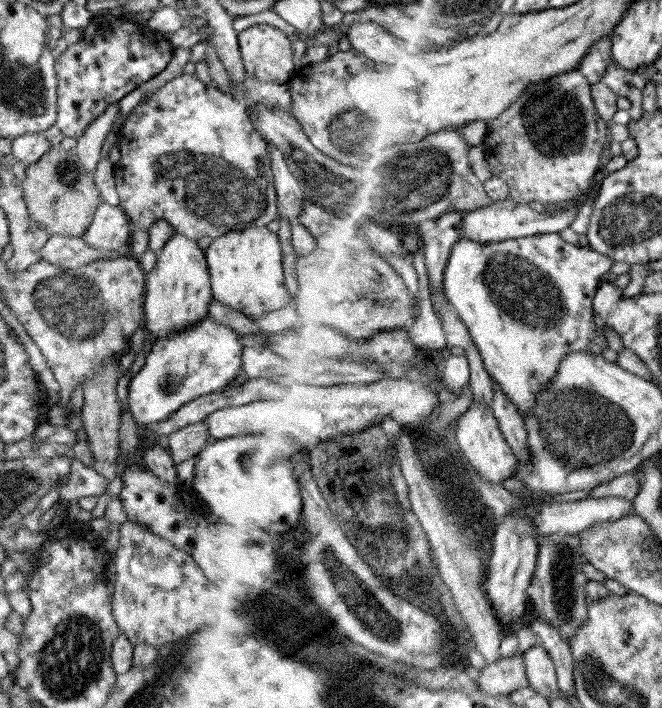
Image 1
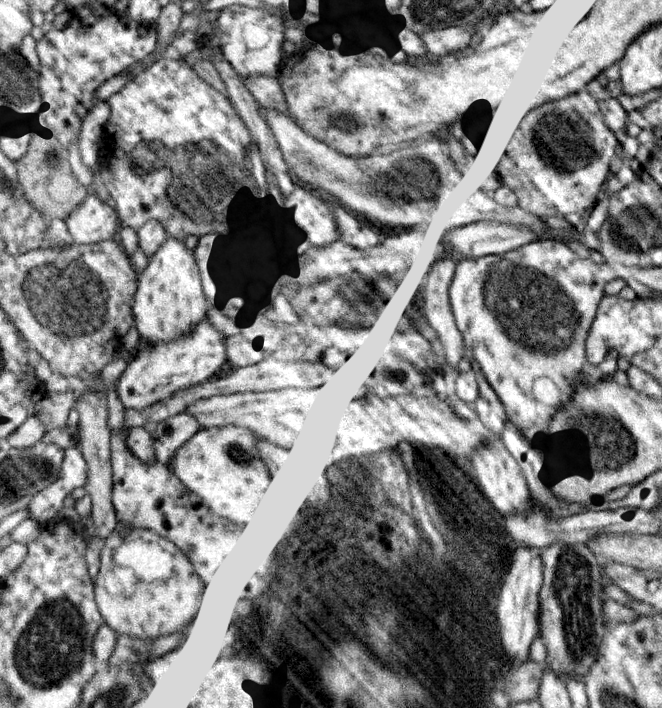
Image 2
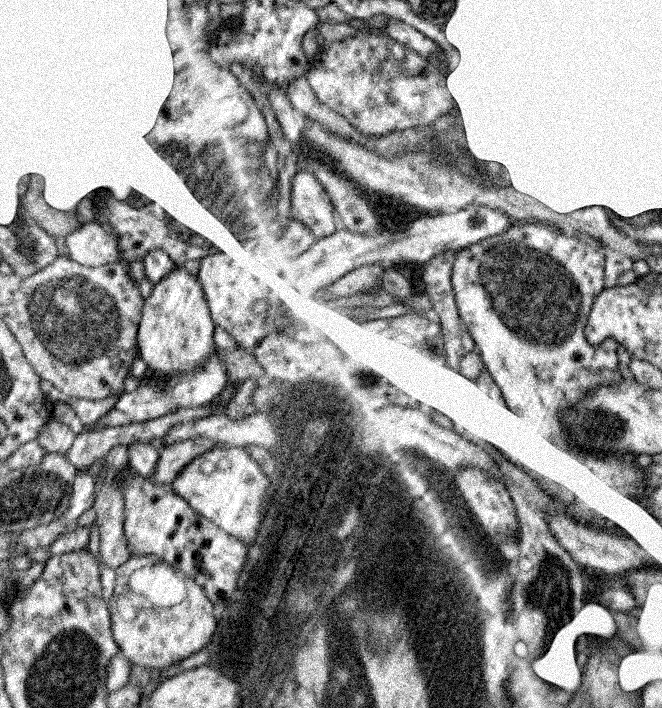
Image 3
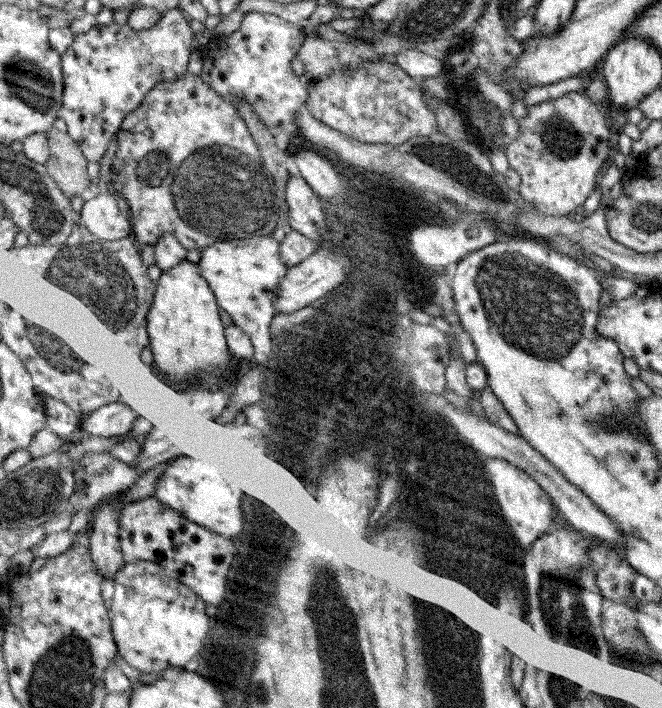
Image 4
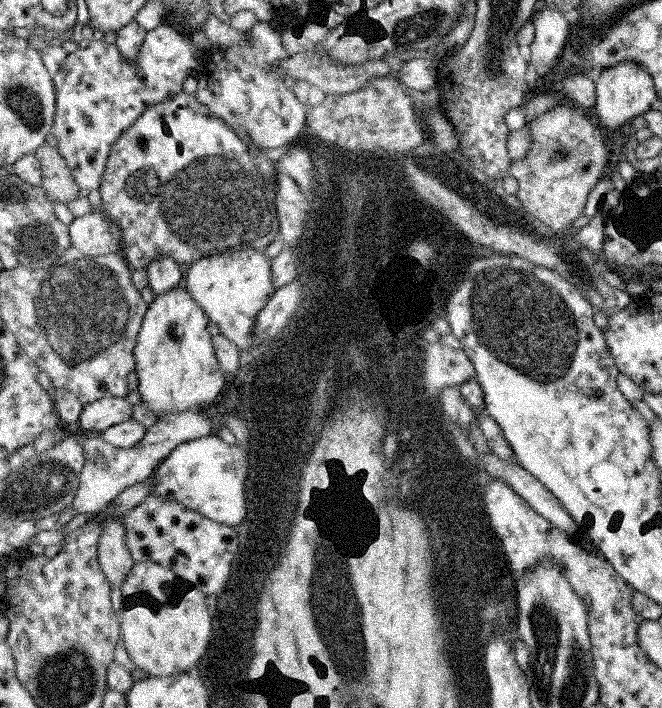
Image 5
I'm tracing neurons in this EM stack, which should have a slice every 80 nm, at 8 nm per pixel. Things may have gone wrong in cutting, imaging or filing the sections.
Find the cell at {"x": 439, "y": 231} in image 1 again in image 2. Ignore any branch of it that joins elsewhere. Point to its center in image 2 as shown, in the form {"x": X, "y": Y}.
{"x": 438, "y": 313}

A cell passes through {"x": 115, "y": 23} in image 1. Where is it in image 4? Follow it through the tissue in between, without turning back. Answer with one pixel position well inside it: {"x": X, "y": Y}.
{"x": 107, "y": 74}

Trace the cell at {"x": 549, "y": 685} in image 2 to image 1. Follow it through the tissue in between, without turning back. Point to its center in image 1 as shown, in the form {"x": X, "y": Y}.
{"x": 543, "y": 675}

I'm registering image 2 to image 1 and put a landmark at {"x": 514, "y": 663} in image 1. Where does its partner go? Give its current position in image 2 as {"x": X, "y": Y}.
{"x": 525, "y": 677}

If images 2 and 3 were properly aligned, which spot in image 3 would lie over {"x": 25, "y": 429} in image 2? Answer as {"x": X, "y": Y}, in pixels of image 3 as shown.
{"x": 31, "y": 446}

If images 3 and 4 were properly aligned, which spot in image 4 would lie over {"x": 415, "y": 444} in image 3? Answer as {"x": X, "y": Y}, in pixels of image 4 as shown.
{"x": 438, "y": 420}

